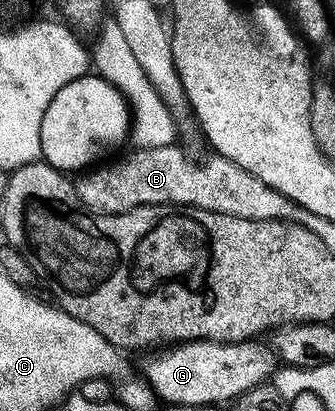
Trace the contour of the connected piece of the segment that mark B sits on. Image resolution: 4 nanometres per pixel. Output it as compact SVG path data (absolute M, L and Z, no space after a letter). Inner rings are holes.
M179 146L137 148L132 151L134 154L118 162L106 161L82 173L78 177L82 178L75 182L78 203L90 214L122 214L140 206L175 206L209 210L212 214L226 214L251 222L274 221L270 214L249 214L249 185L255 179L246 170L220 156L197 164Z

